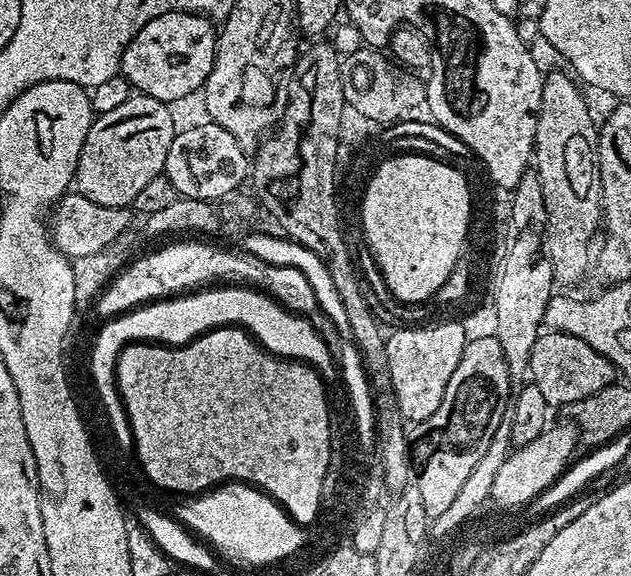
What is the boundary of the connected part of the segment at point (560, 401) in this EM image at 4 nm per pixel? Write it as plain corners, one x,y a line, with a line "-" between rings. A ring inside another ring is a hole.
555,331
539,334
529,357
528,373
531,384
536,385
538,391
542,391
549,407
571,407
577,401
602,391
602,387
611,385
614,381
613,366
598,351
594,351
594,347
582,343
582,339
574,335

